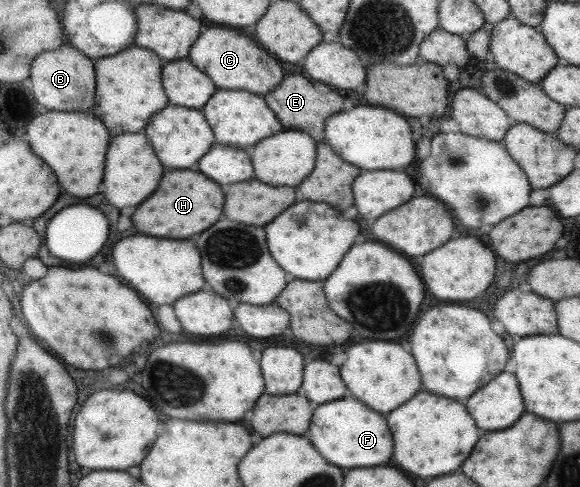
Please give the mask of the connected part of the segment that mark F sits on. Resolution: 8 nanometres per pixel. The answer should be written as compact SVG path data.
M337 399L319 405L312 413L311 425L303 437L311 441L317 453L337 467L373 467L391 459L391 433L385 419L357 399Z

